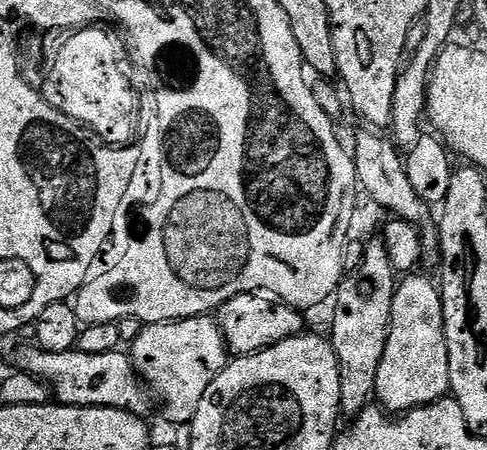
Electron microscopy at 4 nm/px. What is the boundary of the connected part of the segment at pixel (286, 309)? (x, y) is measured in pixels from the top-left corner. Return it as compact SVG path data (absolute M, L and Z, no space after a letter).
M264 292L240 294L227 300L221 305L221 309L216 311L215 317L217 329L225 338L228 353L233 356L266 350L283 340L293 338L306 329L306 315L302 311Z

